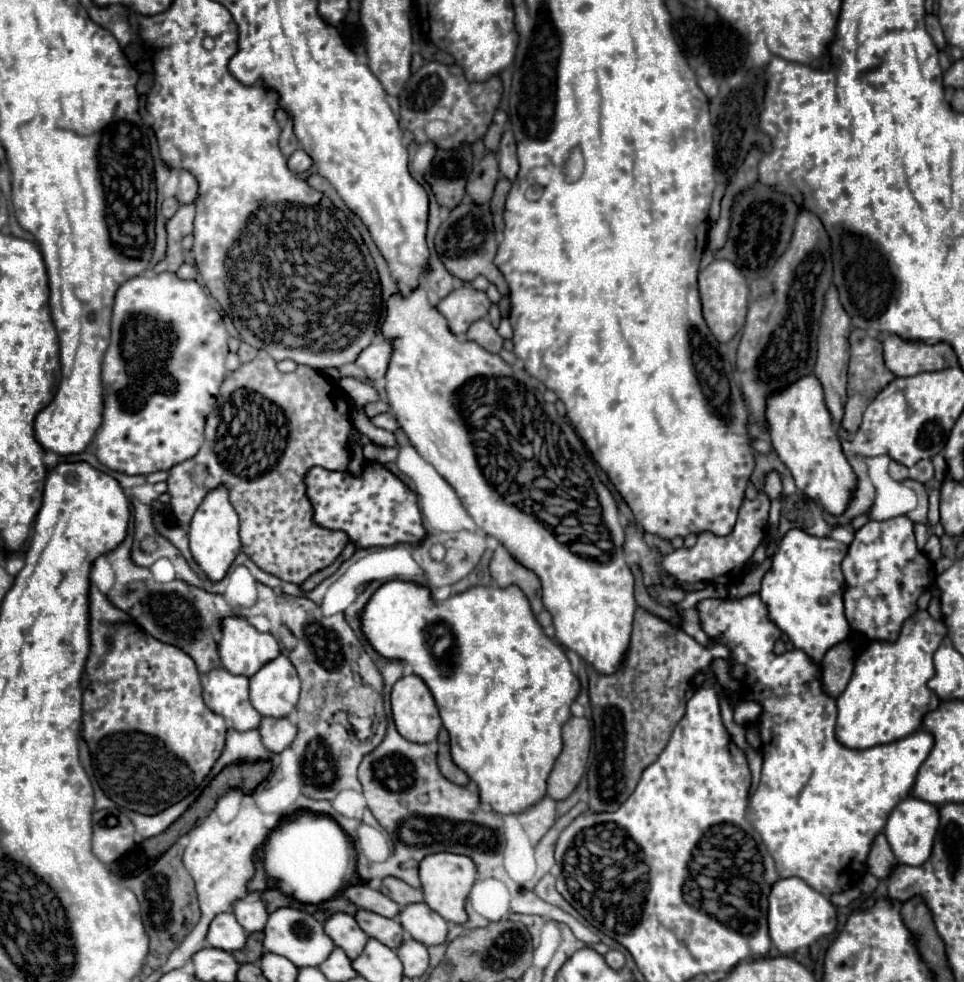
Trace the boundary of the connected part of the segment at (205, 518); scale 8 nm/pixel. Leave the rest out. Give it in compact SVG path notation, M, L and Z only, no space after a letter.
M218 487L210 491L202 505L198 507L196 515L192 517L192 523L188 527L188 537L190 537L190 551L194 561L200 565L200 569L206 573L210 581L220 581L228 573L230 565L234 563L236 555L240 553L240 537L238 537L238 515L234 507L228 501L228 491L226 487Z

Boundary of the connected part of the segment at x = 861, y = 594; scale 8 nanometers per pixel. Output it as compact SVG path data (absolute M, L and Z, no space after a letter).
M896 517L890 521L868 521L862 525L842 561L842 571L848 583L844 603L846 617L854 633L868 641L894 641L902 623L918 609L918 597L934 583L934 565L916 549L912 521Z

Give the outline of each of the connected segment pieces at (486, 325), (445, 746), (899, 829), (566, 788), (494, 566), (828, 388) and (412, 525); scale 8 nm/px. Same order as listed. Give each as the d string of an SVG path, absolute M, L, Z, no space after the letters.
M482 317L470 325L470 329L466 331L466 339L478 343L482 349L486 349L490 353L498 353L504 343L504 339L498 335L498 331L492 327L492 323L486 317Z
M446 729L440 731L438 745L440 745L440 749L438 749L438 767L440 767L442 775L446 779L450 779L452 783L456 783L456 785L468 785L470 777L450 757L450 739L448 739L448 731Z
M906 797L902 803L898 803L896 809L890 813L886 831L884 831L892 847L892 853L896 855L896 861L904 865L922 865L932 853L932 841L934 841L938 823L940 823L940 813L936 805L918 797Z
M570 717L562 727L564 749L554 763L554 769L548 777L546 795L554 801L566 799L578 785L584 775L588 751L590 751L590 725L586 717Z
M498 545L498 549L494 551L494 557L490 561L490 573L494 577L494 581L500 587L508 587L508 585L518 585L524 595L528 597L532 611L538 615L542 611L542 587L540 587L540 579L526 569L524 565L520 565L504 545Z
M830 285L826 293L826 307L820 319L820 337L818 337L818 361L814 367L814 375L820 381L824 389L824 399L826 407L832 413L836 425L840 425L842 413L844 413L844 403L846 403L846 373L848 373L848 337L852 331L852 323L848 313L842 309L838 301L838 291L834 285Z
M370 463L364 469L362 477L312 467L306 475L306 487L308 497L314 505L314 521L326 529L346 531L350 541L364 549L388 547L396 543L418 545L426 535L416 505L416 493L412 493L396 475L392 475L380 463Z

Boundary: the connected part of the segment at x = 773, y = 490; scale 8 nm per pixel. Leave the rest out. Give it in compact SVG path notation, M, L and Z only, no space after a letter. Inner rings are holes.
M770 471L770 473L766 475L764 491L766 491L766 495L768 495L770 499L774 499L774 497L778 497L778 495L782 493L782 481L780 481L780 475L778 475L776 471Z

